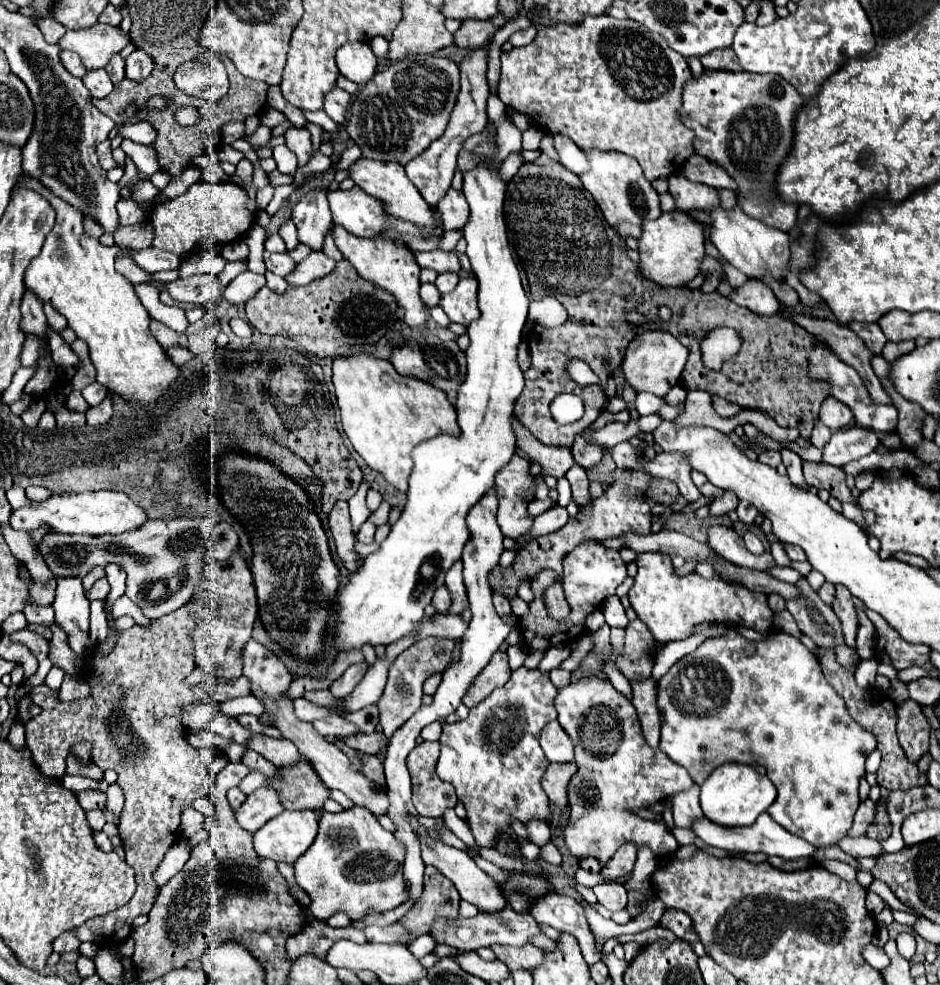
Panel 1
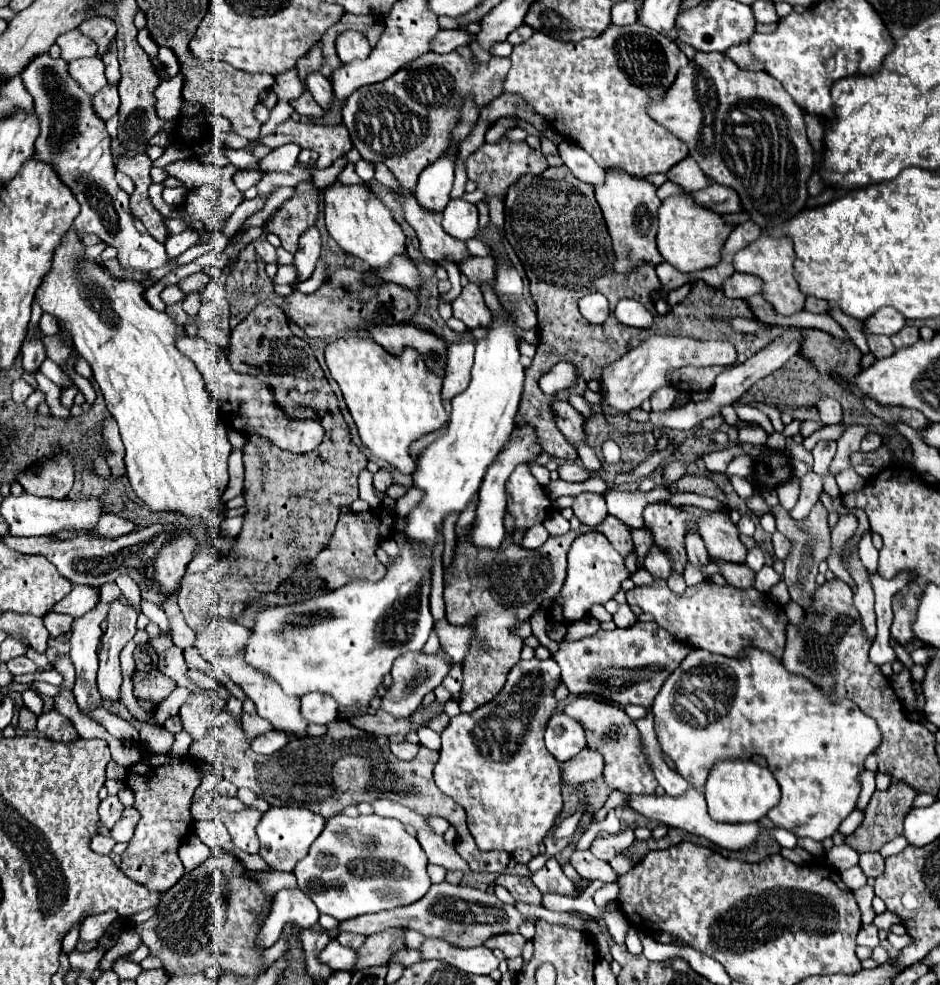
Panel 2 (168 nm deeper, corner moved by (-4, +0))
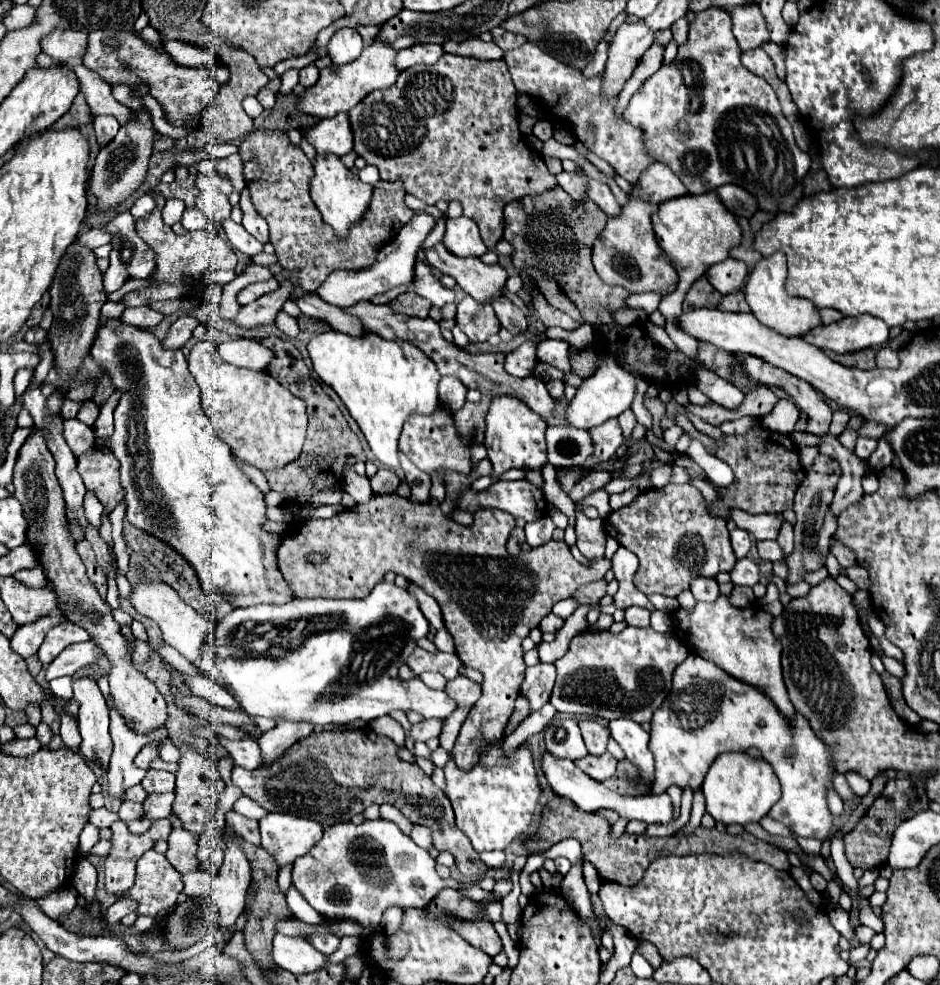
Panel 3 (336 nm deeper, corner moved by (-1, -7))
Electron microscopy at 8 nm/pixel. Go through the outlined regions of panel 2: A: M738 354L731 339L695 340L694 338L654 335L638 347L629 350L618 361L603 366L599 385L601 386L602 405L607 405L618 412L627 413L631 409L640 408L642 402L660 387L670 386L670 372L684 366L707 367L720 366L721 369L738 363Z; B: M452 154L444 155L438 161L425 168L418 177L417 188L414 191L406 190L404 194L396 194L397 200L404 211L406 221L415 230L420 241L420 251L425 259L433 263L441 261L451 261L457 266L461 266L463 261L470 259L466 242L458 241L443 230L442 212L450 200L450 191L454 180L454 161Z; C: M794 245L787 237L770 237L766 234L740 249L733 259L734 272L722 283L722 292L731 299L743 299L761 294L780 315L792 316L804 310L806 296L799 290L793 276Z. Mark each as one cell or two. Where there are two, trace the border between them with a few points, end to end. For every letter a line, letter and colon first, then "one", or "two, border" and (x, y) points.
A: one
B: two, border (413, 191), (415, 200), (423, 208), (427, 211), (441, 212)
C: two, border (734, 271), (754, 274), (761, 282), (760, 293)

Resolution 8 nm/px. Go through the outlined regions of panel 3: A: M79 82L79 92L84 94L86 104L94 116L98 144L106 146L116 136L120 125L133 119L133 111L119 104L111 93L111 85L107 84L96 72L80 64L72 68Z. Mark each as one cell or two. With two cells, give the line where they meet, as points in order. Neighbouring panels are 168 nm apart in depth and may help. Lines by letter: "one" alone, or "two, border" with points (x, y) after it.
A: two, border (94, 116), (96, 114), (111, 114), (121, 124)

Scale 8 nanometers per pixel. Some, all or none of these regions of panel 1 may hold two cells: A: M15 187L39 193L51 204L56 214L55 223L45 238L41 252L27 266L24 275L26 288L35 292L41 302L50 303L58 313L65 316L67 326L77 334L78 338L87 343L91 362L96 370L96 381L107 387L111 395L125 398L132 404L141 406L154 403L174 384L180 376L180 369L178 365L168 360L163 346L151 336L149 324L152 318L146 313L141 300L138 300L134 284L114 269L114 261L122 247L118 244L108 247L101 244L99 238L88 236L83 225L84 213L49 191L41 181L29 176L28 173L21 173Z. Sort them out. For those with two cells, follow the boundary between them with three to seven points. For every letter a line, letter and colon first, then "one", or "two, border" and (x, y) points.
A: one

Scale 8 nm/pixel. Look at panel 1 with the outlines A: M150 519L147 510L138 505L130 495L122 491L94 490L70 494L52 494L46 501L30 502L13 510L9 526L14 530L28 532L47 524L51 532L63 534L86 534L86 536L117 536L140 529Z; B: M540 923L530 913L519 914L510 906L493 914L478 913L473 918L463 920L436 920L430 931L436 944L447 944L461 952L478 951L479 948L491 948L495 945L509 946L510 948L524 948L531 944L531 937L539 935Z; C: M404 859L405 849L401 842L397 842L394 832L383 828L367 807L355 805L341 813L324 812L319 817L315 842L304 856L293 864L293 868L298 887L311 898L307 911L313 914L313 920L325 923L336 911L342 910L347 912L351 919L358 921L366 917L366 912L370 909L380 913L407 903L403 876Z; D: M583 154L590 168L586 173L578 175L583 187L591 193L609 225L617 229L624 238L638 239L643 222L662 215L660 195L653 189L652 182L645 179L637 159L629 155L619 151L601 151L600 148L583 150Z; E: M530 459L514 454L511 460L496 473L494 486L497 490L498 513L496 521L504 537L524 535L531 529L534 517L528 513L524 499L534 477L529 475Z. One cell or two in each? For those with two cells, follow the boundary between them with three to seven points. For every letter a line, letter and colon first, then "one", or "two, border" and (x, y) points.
A: one
B: one
C: one
D: one
E: one

